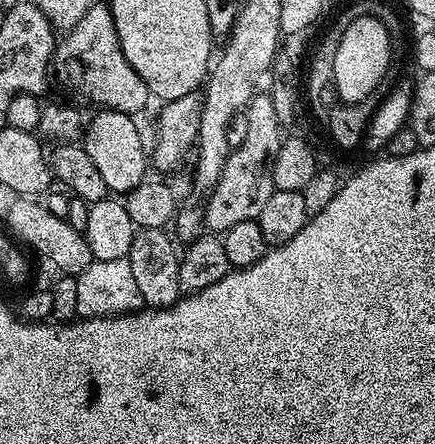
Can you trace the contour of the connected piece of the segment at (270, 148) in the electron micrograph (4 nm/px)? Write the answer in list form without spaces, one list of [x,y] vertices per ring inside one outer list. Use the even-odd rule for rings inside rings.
[[[257,97],[248,104],[246,108],[248,117],[248,136],[242,146],[235,148],[229,154],[226,165],[222,169],[222,173],[218,177],[216,186],[211,188],[208,204],[202,207],[202,219],[206,224],[207,230],[212,233],[223,233],[229,231],[234,225],[239,225],[242,221],[250,221],[251,219],[259,220],[262,209],[266,206],[266,201],[270,201],[274,190],[272,185],[272,158],[278,153],[282,142],[282,126],[278,117],[275,115],[274,105],[271,98]]]

